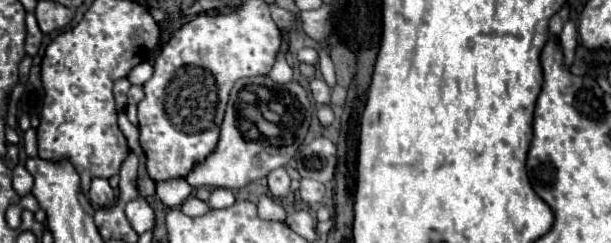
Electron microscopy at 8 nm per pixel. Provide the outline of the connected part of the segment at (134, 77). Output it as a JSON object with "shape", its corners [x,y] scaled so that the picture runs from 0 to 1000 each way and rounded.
{"shape":[[[242,251],[226,259],[213,300],[209,300],[209,329],[216,350],[234,350],[245,325],[249,309],[249,267]]]}

